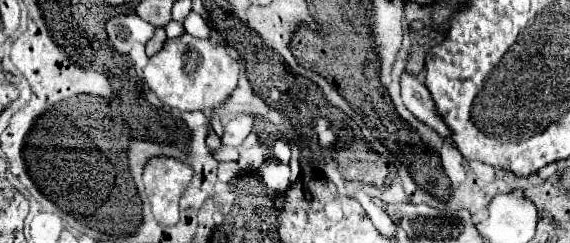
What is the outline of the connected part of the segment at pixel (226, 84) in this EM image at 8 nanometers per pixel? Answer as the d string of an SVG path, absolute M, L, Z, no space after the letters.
M184 34L178 40L168 40L144 68L144 80L150 80L150 90L166 106L178 108L182 112L204 112L220 108L236 88L238 74L240 64L230 58L224 46L214 46L210 40L198 40L190 34Z

